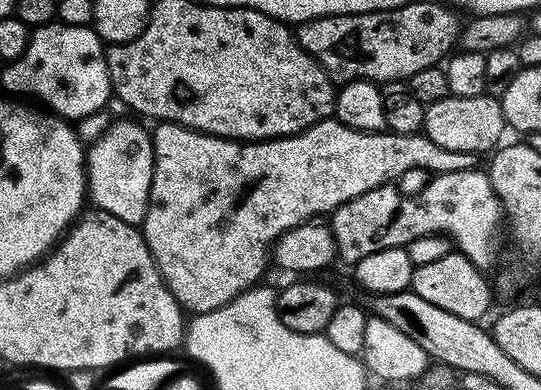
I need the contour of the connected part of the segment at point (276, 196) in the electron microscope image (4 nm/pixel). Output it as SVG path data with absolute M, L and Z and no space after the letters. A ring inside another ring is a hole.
M328 119L319 121L313 127L304 129L302 133L296 133L293 137L275 137L272 141L231 141L228 137L214 137L208 133L198 133L195 129L187 129L183 125L176 125L174 121L164 121L156 124L151 133L152 147L155 148L155 166L153 167L153 183L149 191L149 207L141 226L141 232L153 259L159 268L159 274L167 285L167 290L177 299L177 303L191 315L208 313L219 309L234 301L240 293L258 286L267 269L267 261L272 260L273 246L275 240L285 231L297 227L301 223L312 219L322 218L324 215L334 213L341 203L349 203L349 199L357 199L357 195L365 195L365 191L373 191L382 185L398 182L398 177L411 173L414 169L428 169L428 174L438 175L440 173L452 173L453 171L465 171L474 169L477 165L476 154L465 151L445 151L445 147L437 147L429 138L423 136L422 132L401 135L384 131L381 133L362 133L356 129L350 129L341 124L340 121Z

